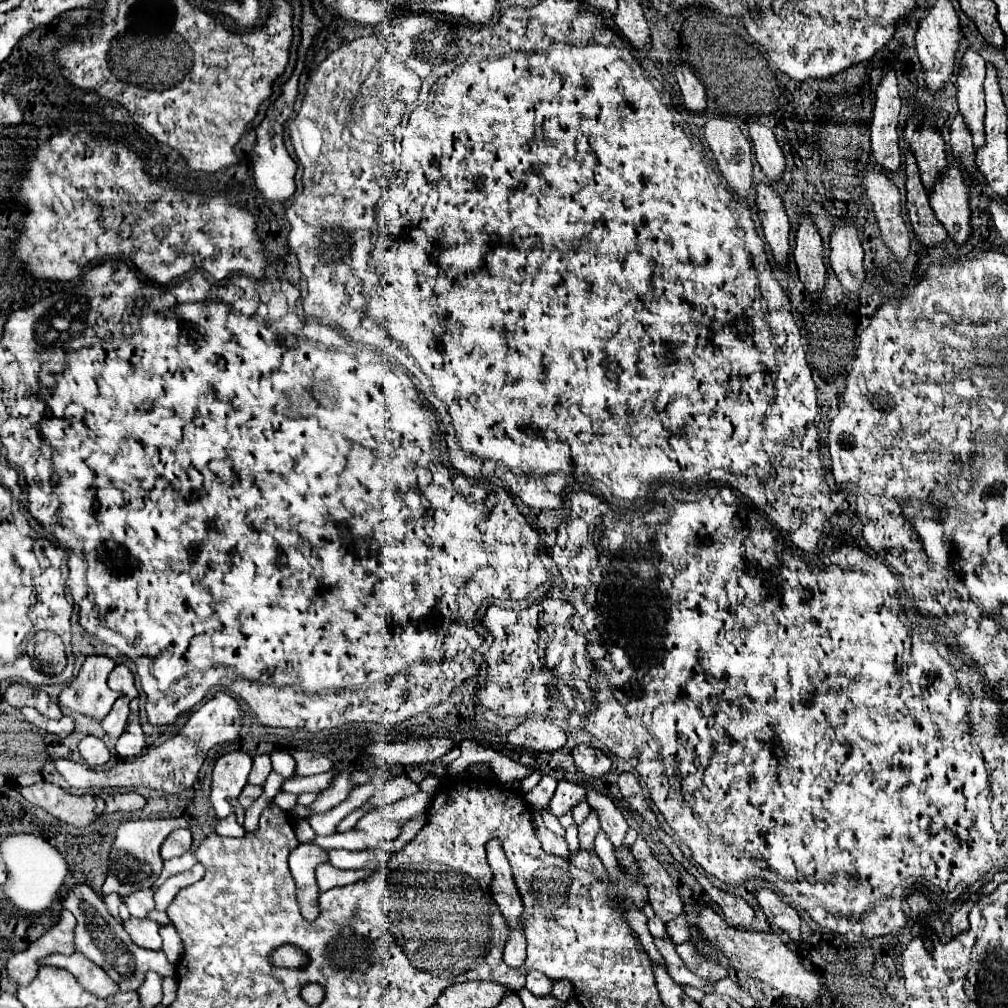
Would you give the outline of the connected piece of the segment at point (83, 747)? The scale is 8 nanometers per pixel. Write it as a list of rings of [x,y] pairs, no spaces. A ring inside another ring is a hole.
[[[86,736],[86,738],[78,744],[78,750],[80,750],[84,762],[86,762],[90,768],[104,766],[104,764],[110,760],[110,752],[108,752],[104,740],[100,740],[100,738],[96,738],[96,736]]]

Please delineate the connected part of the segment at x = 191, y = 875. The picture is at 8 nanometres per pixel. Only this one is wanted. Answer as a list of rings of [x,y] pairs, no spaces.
[[[196,864],[192,870],[188,870],[188,872],[182,872],[182,874],[178,874],[178,876],[168,878],[162,886],[158,886],[158,888],[154,890],[156,910],[164,912],[164,910],[170,906],[170,902],[174,900],[174,896],[176,896],[176,892],[178,892],[180,888],[186,888],[186,886],[194,884],[194,882],[196,882],[196,880],[200,880],[202,876],[204,876],[204,868],[202,868],[200,864]]]

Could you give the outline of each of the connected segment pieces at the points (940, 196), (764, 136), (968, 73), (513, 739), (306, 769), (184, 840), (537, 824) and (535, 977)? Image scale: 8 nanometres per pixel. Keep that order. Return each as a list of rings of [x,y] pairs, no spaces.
[[[948,166],[934,192],[930,194],[930,206],[938,222],[946,228],[948,236],[958,244],[966,244],[970,238],[970,204],[968,186],[958,166]]]
[[[752,120],[750,136],[752,136],[752,146],[754,146],[754,156],[756,156],[762,172],[766,174],[766,178],[770,182],[780,182],[782,174],[786,170],[786,162],[784,162],[780,146],[776,144],[772,130],[762,126],[760,122]]]
[[[966,50],[962,58],[962,68],[956,80],[958,86],[958,114],[964,118],[974,148],[978,150],[984,140],[984,74],[986,74],[986,62],[980,54],[974,50]]]
[[[530,718],[508,734],[508,744],[530,752],[554,752],[566,744],[566,732],[546,718]]]
[[[298,750],[292,754],[296,760],[296,774],[298,776],[312,776],[312,774],[322,774],[332,768],[332,760],[320,752],[304,752]]]
[[[174,830],[162,844],[162,858],[170,860],[176,856],[182,856],[184,852],[188,852],[192,848],[192,836],[190,830]]]
[[[534,812],[534,832],[538,834],[538,840],[542,842],[542,850],[546,850],[548,854],[554,854],[554,856],[564,856],[564,858],[570,858],[570,852],[568,852],[568,844],[564,838],[558,838],[554,836],[542,822],[542,816],[538,812]]]
[[[530,970],[526,974],[526,988],[534,994],[534,996],[548,996],[552,990],[552,980],[546,978],[542,972],[538,970]]]

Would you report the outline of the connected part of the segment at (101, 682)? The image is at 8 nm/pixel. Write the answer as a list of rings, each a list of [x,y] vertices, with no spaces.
[[[88,656],[78,676],[62,688],[58,696],[60,706],[98,720],[106,718],[118,698],[118,692],[112,692],[106,684],[114,666],[116,662],[108,656]]]

